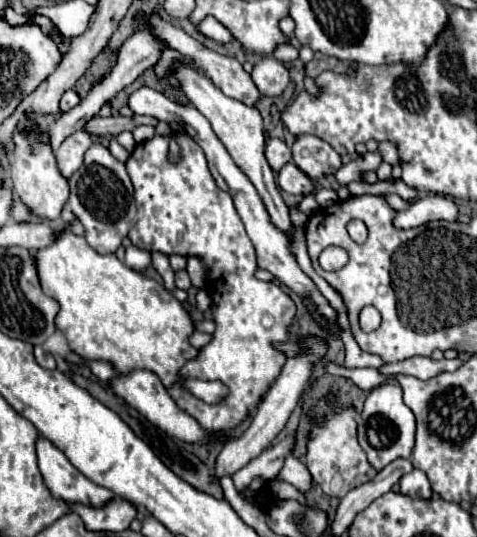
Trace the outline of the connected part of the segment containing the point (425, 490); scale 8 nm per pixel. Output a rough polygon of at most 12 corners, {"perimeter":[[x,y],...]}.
{"perimeter":[[421,469],[401,477],[401,493],[429,499],[433,495]]}

